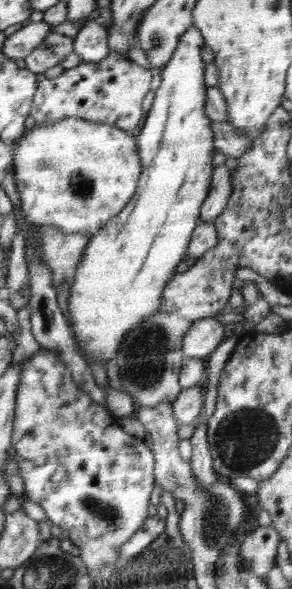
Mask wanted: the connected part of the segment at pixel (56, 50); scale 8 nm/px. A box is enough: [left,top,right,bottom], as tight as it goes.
[23,30,74,75]

